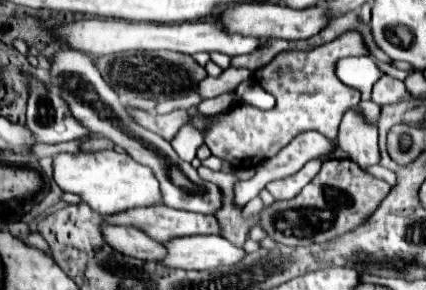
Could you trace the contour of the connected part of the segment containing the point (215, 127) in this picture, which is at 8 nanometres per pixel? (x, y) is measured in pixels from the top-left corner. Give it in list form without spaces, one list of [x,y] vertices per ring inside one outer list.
[[[347,30],[311,52],[279,52],[269,64],[253,74],[253,80],[261,84],[265,92],[275,96],[275,108],[265,112],[251,104],[235,104],[229,112],[217,114],[205,130],[205,144],[211,154],[231,162],[235,168],[245,168],[245,164],[259,164],[261,160],[273,158],[297,134],[307,130],[319,130],[335,144],[343,114],[359,104],[359,90],[343,84],[335,76],[337,60],[347,56],[369,56],[363,36],[357,30]]]

